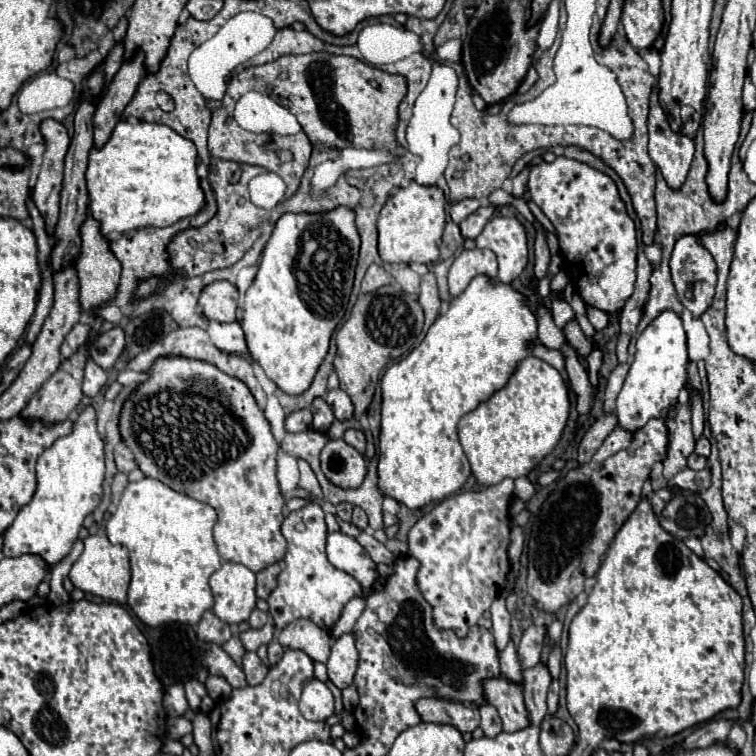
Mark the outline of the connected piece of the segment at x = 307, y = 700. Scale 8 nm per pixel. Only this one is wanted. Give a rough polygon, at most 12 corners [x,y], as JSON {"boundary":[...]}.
{"boundary":[[312,678],[300,698],[306,720],[334,714],[334,696]]}

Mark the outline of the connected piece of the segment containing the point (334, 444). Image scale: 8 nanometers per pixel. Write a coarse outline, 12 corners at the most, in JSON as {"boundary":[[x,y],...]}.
{"boundary":[[328,440],[320,454],[324,476],[358,488],[364,456],[344,440]]}

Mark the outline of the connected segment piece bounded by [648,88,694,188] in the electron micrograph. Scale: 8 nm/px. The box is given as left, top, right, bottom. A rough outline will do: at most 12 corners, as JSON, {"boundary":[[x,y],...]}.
{"boundary":[[650,94],[650,158],[680,188],[694,158],[692,138],[670,128]]}

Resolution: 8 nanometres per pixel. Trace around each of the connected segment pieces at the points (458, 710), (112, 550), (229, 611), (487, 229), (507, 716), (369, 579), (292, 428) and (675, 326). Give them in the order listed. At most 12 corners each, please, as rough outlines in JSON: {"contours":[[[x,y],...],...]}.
{"contours":[[[422,698],[424,722],[450,724],[462,734],[480,726],[474,704]],[[88,536],[70,570],[76,588],[126,604],[124,546]],[[224,562],[210,576],[212,612],[226,624],[256,608],[256,576]],[[492,218],[476,238],[498,256],[498,280],[514,282],[528,264],[516,218]],[[502,676],[484,682],[506,732],[530,726],[522,684]],[[330,532],[326,554],[332,566],[354,576],[368,592],[376,564],[344,532]],[[296,410],[286,418],[286,432],[312,428],[312,412]],[[662,310],[638,336],[616,400],[636,432],[688,382],[682,318]]]}

